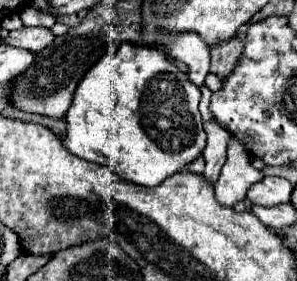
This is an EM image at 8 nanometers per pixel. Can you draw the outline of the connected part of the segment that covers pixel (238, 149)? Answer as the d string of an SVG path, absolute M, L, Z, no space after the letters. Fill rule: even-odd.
M231 135L227 147L227 163L223 165L221 175L215 183L215 199L223 207L233 207L245 199L247 189L261 179L263 173L249 163L247 147L243 143L237 143L237 139Z

